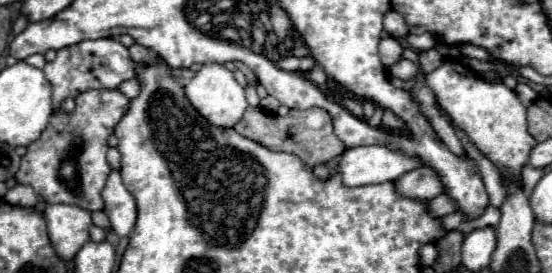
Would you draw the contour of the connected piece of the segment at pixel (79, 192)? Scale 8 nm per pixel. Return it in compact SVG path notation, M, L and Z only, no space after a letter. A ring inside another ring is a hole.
M92 89L80 93L74 101L76 101L76 111L72 115L68 113L52 115L40 139L28 145L26 155L22 157L22 165L16 173L16 183L30 185L46 203L72 203L94 213L104 209L102 189L112 171L106 161L108 137L114 133L116 123L120 123L120 119L126 115L130 107L130 99L120 91ZM64 161L78 163L76 175L72 179L60 177L60 167Z

